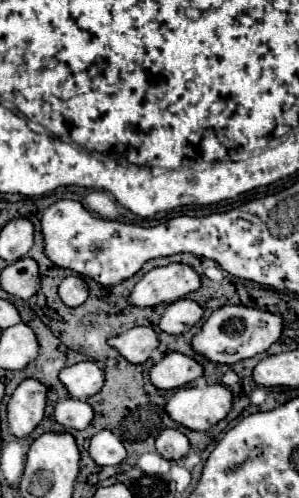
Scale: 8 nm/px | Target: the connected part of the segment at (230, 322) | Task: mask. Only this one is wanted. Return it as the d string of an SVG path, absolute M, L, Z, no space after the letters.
M223 306L215 310L201 326L201 330L191 338L191 348L215 364L235 364L239 360L265 352L281 338L281 330L283 320L277 314L245 306Z

